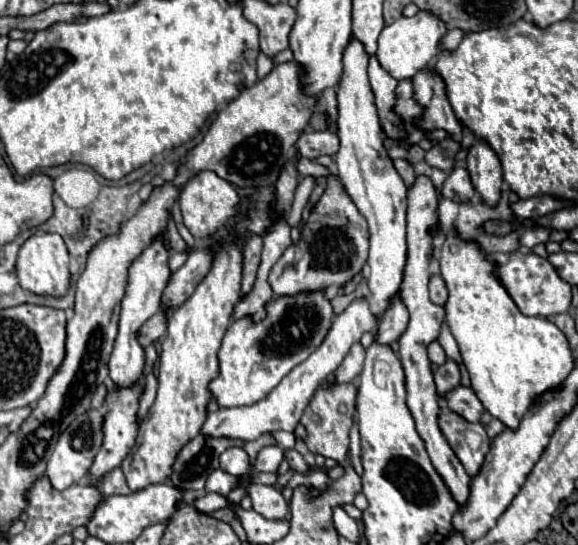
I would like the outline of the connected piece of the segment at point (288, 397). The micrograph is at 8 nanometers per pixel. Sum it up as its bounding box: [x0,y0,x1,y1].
[202,299,378,441]

